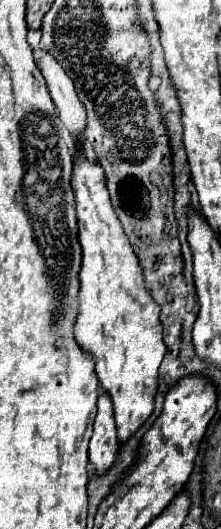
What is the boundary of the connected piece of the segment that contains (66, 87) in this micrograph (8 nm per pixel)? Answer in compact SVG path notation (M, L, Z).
M43 52L41 60L39 60L39 70L59 108L61 122L71 132L73 140L81 140L83 130L85 130L85 108L75 94L71 78L65 74L61 64L55 58L51 58L51 54L47 54L47 52Z

